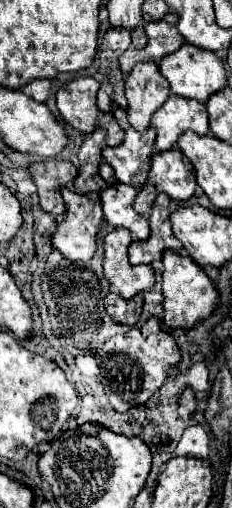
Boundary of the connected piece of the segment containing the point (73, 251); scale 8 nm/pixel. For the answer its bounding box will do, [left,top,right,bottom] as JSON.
[52,189,104,261]

